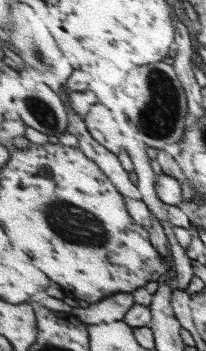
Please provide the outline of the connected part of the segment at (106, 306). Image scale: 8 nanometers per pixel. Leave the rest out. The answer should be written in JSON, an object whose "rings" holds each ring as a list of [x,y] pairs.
{"rings":[[[116,293],[98,303],[89,303],[88,308],[74,309],[74,315],[78,315],[84,323],[98,325],[100,323],[112,323],[122,321],[126,314],[136,305],[135,294]]]}

